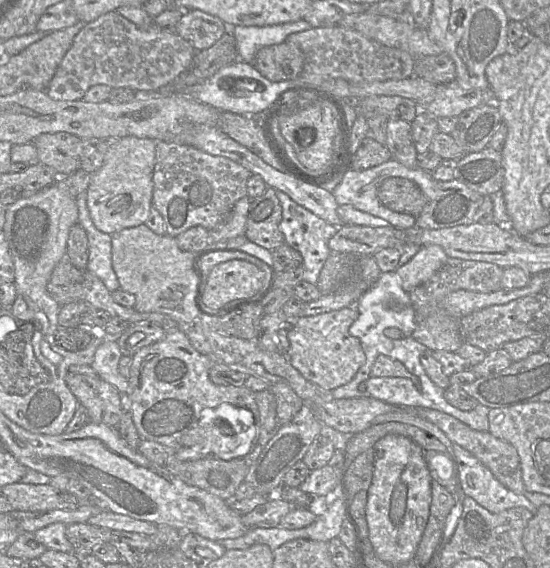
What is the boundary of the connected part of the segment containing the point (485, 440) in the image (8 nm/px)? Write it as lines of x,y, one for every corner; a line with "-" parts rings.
416,408
416,411
419,417
428,420
441,429
452,443
460,445
473,454
506,488
517,494
523,494
525,486
522,479
520,458
512,444
493,436
489,431
474,430
444,412
430,408

